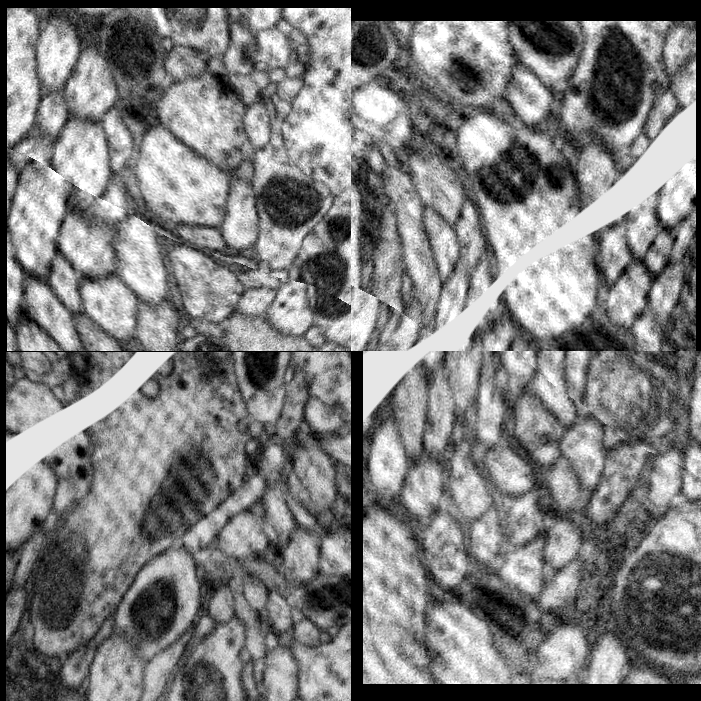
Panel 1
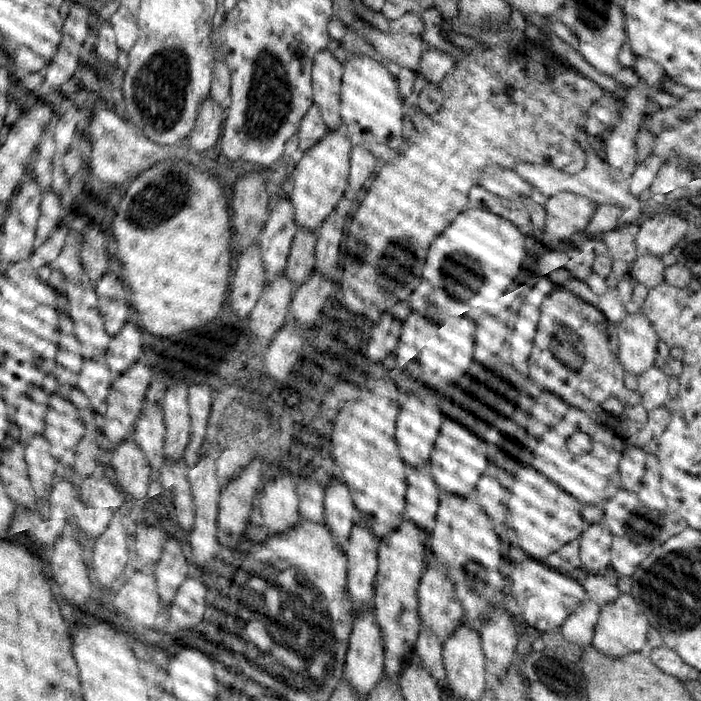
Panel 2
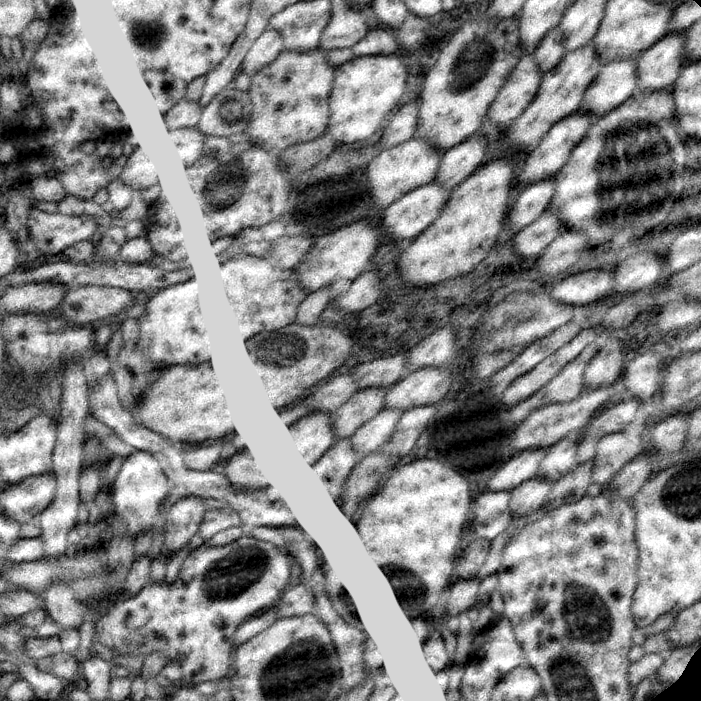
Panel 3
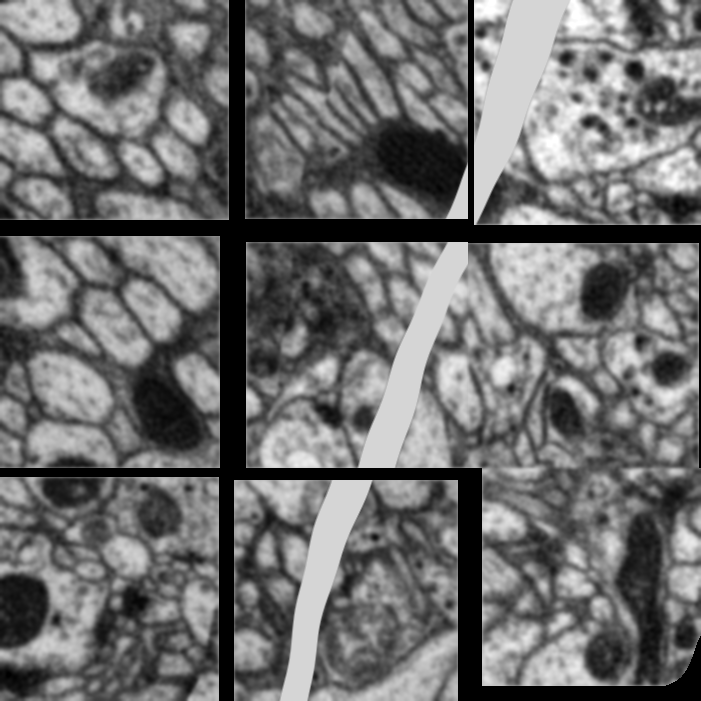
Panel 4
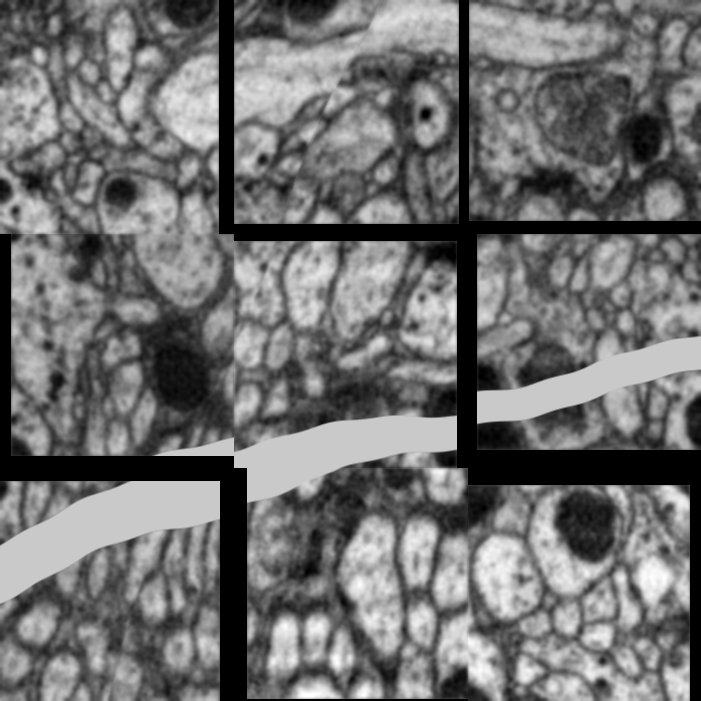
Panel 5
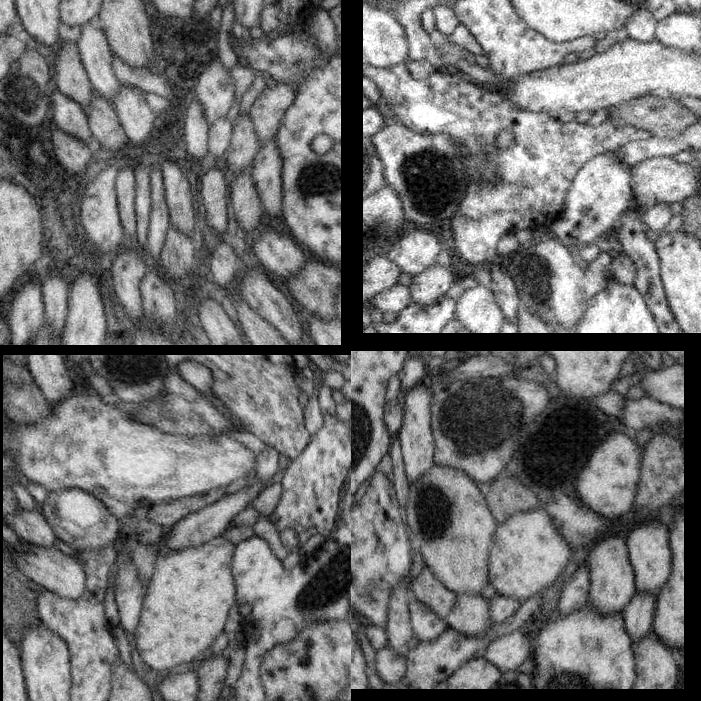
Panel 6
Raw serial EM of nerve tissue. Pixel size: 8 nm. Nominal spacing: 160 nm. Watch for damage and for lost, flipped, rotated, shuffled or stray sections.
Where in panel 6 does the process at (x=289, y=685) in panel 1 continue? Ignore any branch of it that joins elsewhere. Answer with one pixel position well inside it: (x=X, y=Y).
(x=417, y=446)

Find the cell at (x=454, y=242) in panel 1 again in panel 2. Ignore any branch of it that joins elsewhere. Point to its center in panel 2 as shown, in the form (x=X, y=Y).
(x=93, y=343)

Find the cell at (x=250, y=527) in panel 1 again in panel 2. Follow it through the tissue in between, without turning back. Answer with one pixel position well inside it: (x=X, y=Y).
(x=567, y=213)

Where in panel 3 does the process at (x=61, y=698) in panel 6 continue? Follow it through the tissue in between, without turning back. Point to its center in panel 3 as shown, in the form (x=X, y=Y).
(x=302, y=443)

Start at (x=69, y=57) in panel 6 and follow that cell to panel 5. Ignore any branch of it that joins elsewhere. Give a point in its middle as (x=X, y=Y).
(x=279, y=352)

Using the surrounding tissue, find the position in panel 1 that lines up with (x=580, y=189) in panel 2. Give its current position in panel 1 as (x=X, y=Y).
(x=242, y=525)

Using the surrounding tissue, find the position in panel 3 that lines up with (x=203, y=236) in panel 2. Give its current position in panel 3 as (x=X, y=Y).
(x=375, y=518)

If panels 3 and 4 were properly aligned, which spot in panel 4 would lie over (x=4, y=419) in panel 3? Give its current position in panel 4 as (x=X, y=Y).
(x=440, y=677)

